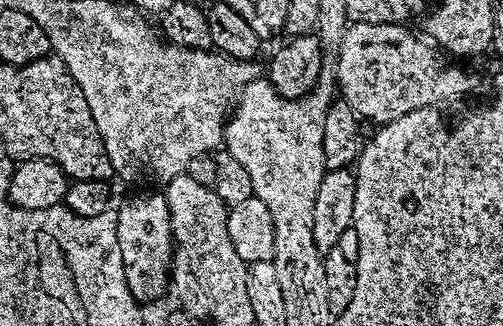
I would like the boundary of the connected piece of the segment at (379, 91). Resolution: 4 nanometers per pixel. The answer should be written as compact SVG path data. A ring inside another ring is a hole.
M349 23L342 34L340 57L334 61L339 95L358 117L373 120L376 126L419 108L444 106L447 100L466 95L476 84L466 69L456 65L459 63L443 64L435 43L406 29L404 24Z

